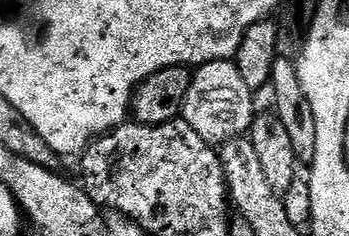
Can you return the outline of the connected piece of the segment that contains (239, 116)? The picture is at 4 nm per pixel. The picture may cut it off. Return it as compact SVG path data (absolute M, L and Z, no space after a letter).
M233 60L209 61L207 65L197 66L193 70L188 95L184 95L180 117L188 123L188 127L192 127L192 131L196 131L196 135L200 135L200 139L204 139L209 145L220 147L234 137L249 134L250 125L256 116L254 97L256 97L255 90L250 89L248 83L244 83L244 78L241 77L238 66Z

